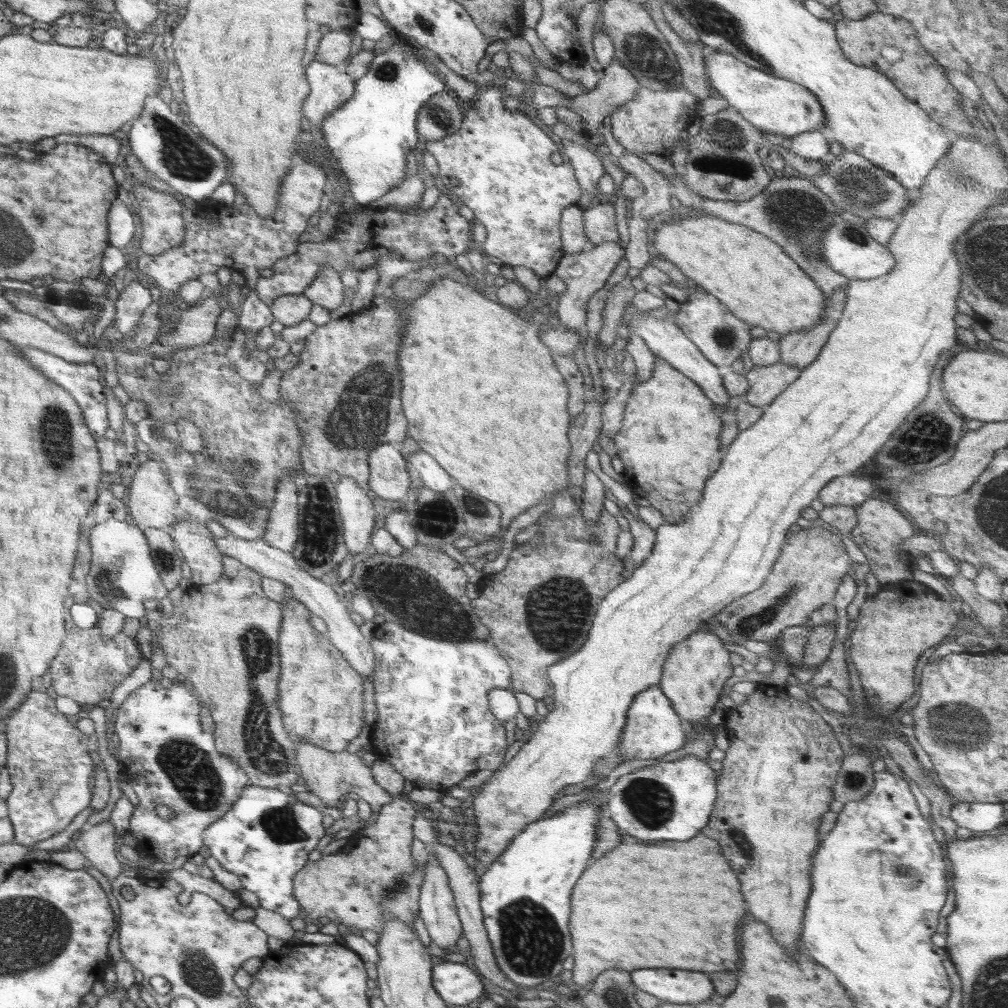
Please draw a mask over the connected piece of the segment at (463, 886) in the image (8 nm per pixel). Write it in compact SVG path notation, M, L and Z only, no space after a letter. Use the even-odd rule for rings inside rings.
M419 808L415 814L415 819L413 822L413 833L418 840L422 840L428 846L428 851L431 856L436 857L442 865L442 868L446 871L448 875L448 882L450 888L453 890L454 900L456 901L457 913L459 919L461 920L461 927L463 928L464 938L470 943L469 951L474 960L474 966L476 970L480 972L488 982L500 988L505 988L506 990L516 989L516 985L508 980L502 972L498 969L498 964L494 960L494 954L492 954L492 946L490 946L489 938L487 936L487 930L485 929L485 924L483 923L483 914L480 906L480 871L472 871L468 864L462 856L457 853L452 847L448 845L443 845L436 836L436 831L432 828L431 821L427 820L424 815L422 815L421 809Z

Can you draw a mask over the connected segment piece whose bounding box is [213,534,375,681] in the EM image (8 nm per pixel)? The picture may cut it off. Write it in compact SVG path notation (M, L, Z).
M229 534L226 538L214 538L218 550L225 556L232 556L242 564L257 571L261 576L279 580L287 584L290 595L296 601L304 604L310 612L322 618L327 624L325 635L327 639L343 654L346 662L362 678L372 681L375 658L369 638L366 638L352 619L349 617L347 599L338 590L337 585L328 585L322 580L310 576L303 568L298 566L295 558L289 552L274 548L271 544L262 540L242 540Z

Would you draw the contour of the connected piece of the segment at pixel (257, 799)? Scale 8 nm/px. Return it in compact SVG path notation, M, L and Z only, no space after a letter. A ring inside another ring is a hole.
M246 786L250 790L243 792L234 802L232 808L214 824L203 832L203 839L210 850L211 856L216 858L222 868L238 875L246 890L254 892L260 899L260 907L266 908L281 915L288 920L298 917L301 908L298 899L294 896L293 876L306 866L308 854L318 846L318 841L325 835L322 825L324 813L314 806L298 801L291 794L282 794L276 788L261 786Z

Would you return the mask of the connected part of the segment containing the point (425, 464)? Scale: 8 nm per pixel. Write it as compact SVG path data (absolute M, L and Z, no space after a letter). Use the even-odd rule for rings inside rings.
M420 450L408 456L408 463L420 476L425 488L446 492L452 488L452 478L426 452Z

